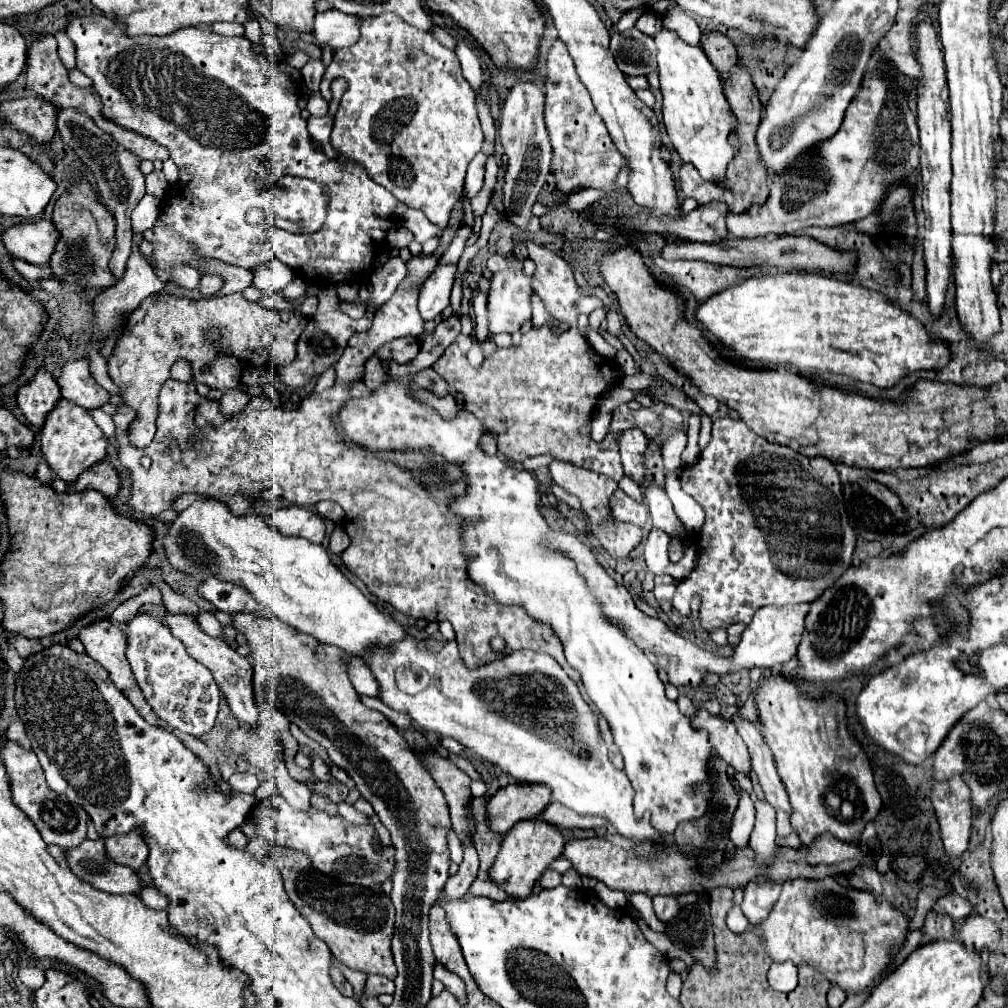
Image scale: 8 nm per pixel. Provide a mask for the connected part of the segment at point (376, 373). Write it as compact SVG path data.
M371 356L371 360L365 364L365 386L371 390L377 390L383 380L387 380L387 374L381 366L381 360L377 356Z

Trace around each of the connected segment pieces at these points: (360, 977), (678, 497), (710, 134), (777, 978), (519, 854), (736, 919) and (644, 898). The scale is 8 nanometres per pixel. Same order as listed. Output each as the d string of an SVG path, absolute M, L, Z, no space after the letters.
M335 960L335 966L337 966L337 968L343 972L343 976L349 980L349 984L351 984L353 990L355 990L355 996L357 996L357 998L363 996L363 986L365 986L367 974L363 974L363 972L355 972L355 970L347 968L345 964L341 964L341 962L337 962L337 960Z
M673 471L667 472L665 490L667 490L667 496L669 496L671 504L673 504L673 510L675 510L677 518L685 526L691 540L695 540L693 536L697 536L701 532L703 524L705 524L703 508L687 492L681 490L679 478Z
M665 28L655 36L655 44L659 50L657 74L663 92L663 124L667 136L681 160L693 164L701 178L727 188L723 180L725 170L737 154L735 146L729 144L729 138L735 136L737 122L727 100L723 98L719 74L699 46L689 46Z
M777 962L771 964L767 972L769 986L777 992L791 992L797 986L797 966L793 962Z
M543 818L523 820L505 834L495 864L491 866L491 878L507 894L515 898L527 898L531 894L533 884L541 878L541 874L549 868L549 864L563 854L563 846L565 846L565 838L557 826L543 822Z
M734 905L731 909L732 912L727 915L727 926L732 932L740 934L749 927L750 923L745 918L739 905Z
M631 894L629 900L631 900L631 904L641 912L643 920L649 924L651 930L655 930L655 932L663 932L663 930L665 930L665 924L659 922L659 918L657 918L655 912L653 912L651 896L647 896L647 894Z

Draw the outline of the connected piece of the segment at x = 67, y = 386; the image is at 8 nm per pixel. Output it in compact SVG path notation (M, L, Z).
M69 360L63 368L63 374L59 376L59 386L65 400L85 410L101 408L103 404L109 402L109 396L111 396L91 376L87 360Z

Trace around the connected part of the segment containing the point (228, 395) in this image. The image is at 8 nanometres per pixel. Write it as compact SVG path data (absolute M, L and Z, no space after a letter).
M227 390L223 392L221 400L219 400L219 410L223 412L223 416L235 416L239 412L245 410L245 406L251 402L251 396L239 390Z

